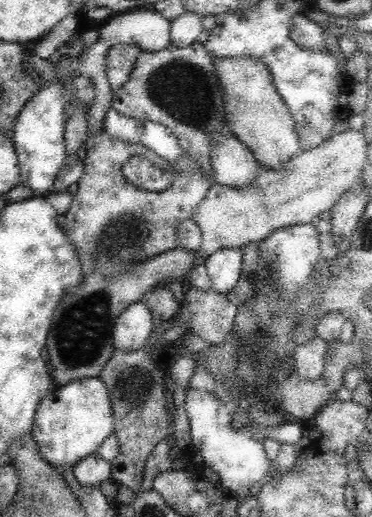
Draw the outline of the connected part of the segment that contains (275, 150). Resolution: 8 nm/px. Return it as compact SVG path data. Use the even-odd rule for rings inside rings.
M214 57L214 70L222 86L224 98L224 121L226 129L233 133L255 155L259 165L278 169L286 165L294 155L304 151L300 146L298 132L294 130L294 118L280 97L272 79L269 67L261 59L255 57Z

